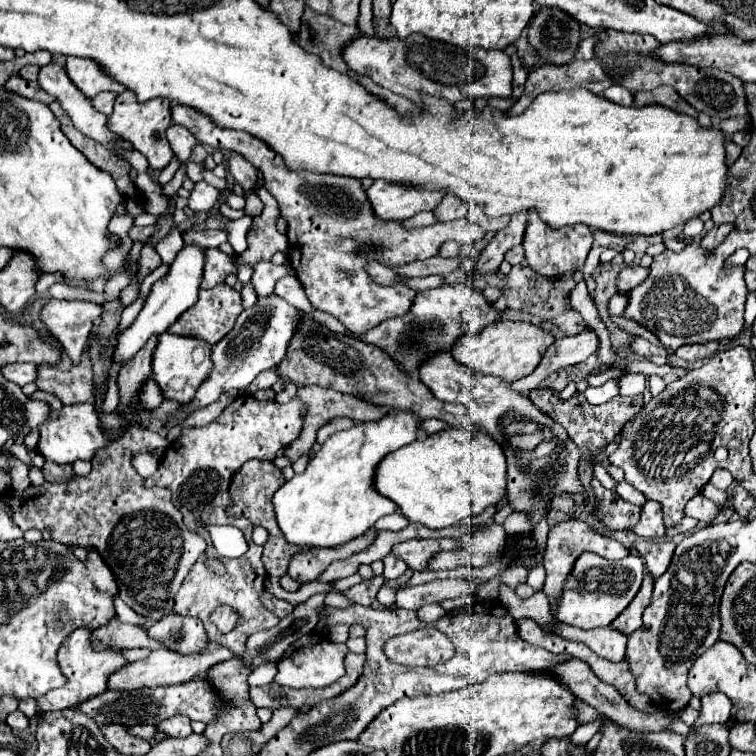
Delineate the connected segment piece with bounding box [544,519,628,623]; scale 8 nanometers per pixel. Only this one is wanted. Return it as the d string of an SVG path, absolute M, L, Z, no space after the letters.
M568 519L568 521L562 521L554 527L550 527L548 531L548 541L546 541L546 551L544 551L544 569L546 569L546 581L544 581L544 595L548 597L548 603L550 603L550 613L554 617L554 623L560 623L556 619L556 607L560 605L560 597L562 597L562 589L564 589L564 583L566 583L566 577L572 573L574 569L574 563L576 559L584 553L584 551L592 551L592 553L598 553L600 557L604 559L622 559L628 555L628 549L610 539L610 537L604 537L604 535L598 535L598 533L592 533L590 525L580 521L580 519Z

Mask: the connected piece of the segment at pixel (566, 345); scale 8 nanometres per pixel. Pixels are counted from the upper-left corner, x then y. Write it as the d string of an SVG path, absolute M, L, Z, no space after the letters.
M582 331L572 337L556 339L554 345L542 357L540 365L534 369L534 373L530 373L528 377L524 377L520 381L510 383L510 387L522 395L528 395L532 389L538 389L540 383L548 375L584 361L596 349L598 349L598 337L596 337L596 333L590 333L590 331Z

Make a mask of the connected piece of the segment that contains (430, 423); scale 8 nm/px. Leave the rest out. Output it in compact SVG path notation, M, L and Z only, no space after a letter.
M428 419L428 421L422 421L420 423L420 431L424 431L426 435L438 433L442 429L448 429L448 425L444 425L444 421L440 421L440 419Z

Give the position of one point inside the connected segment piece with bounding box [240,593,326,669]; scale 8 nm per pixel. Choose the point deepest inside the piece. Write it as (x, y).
(268, 646)

